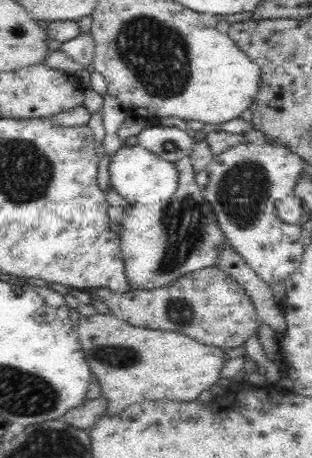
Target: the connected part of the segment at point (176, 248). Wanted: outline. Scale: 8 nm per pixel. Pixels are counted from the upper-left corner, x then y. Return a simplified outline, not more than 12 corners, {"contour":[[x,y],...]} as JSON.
{"contour":[[189,157],[168,200],[120,233],[133,290],[215,267],[231,248]]}

